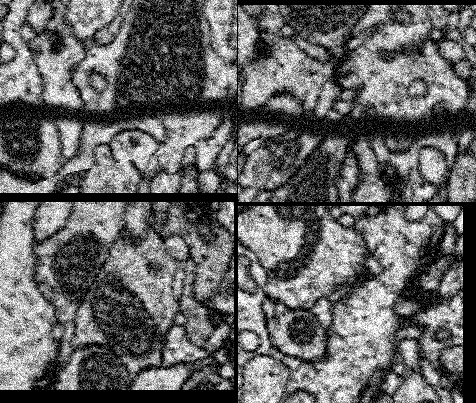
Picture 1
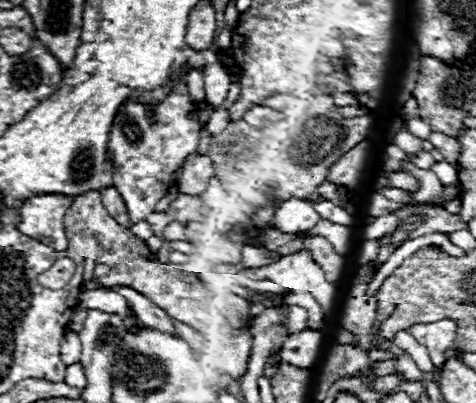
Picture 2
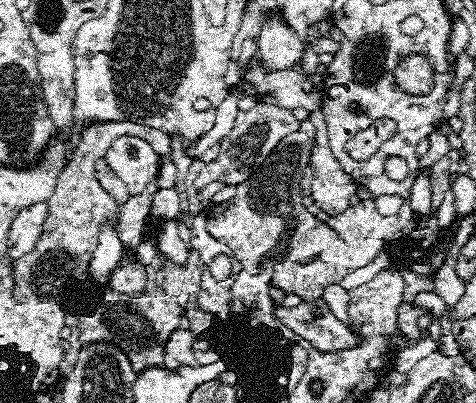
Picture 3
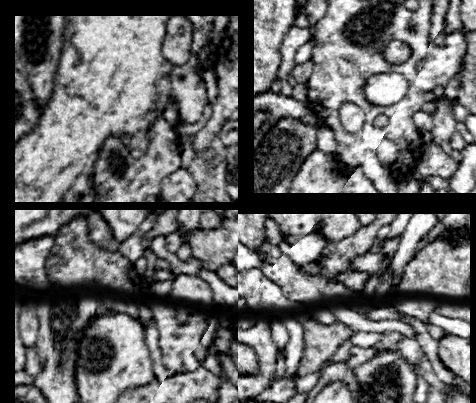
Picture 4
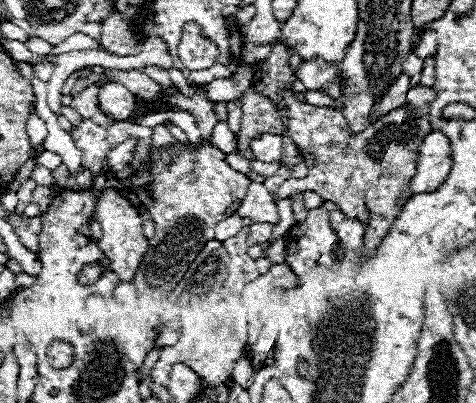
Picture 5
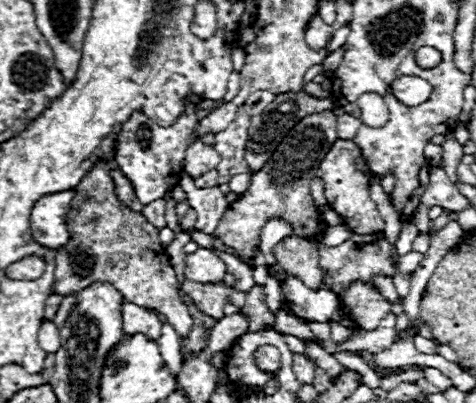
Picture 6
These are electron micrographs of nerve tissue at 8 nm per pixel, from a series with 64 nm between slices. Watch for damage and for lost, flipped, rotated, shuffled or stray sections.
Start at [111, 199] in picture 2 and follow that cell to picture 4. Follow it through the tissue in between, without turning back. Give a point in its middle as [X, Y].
[102, 235]

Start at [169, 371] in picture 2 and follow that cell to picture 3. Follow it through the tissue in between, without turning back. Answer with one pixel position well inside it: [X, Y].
[161, 396]

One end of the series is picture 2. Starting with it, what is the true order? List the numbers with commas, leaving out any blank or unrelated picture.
2, 4, 6, 5, 3, 1

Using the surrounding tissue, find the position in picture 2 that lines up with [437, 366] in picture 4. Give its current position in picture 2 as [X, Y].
[446, 401]

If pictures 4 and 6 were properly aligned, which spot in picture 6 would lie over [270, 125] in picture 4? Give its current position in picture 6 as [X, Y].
[293, 117]

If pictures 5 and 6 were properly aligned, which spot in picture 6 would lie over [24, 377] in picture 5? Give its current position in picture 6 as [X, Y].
[468, 37]

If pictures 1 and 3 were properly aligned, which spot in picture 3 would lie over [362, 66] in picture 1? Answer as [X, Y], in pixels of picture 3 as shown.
[354, 6]

